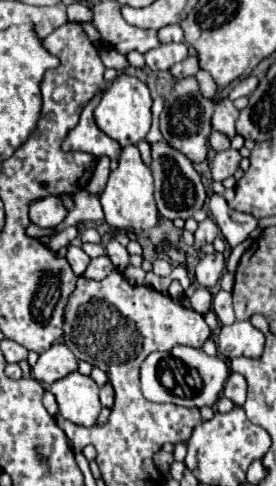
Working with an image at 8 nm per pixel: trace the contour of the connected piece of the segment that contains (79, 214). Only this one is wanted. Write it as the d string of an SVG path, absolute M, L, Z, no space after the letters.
M79 190L73 194L73 208L69 210L63 224L56 226L55 231L59 233L67 226L75 226L77 222L87 222L87 220L103 220L103 208L99 202L99 194Z

